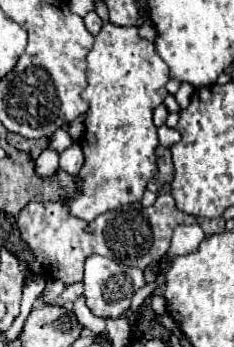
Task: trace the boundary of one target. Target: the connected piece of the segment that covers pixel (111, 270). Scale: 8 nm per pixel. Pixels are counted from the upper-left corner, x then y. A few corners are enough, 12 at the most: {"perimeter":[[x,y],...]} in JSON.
{"perimeter":[[93,254],[85,260],[87,308],[121,316],[145,286],[143,270]]}

